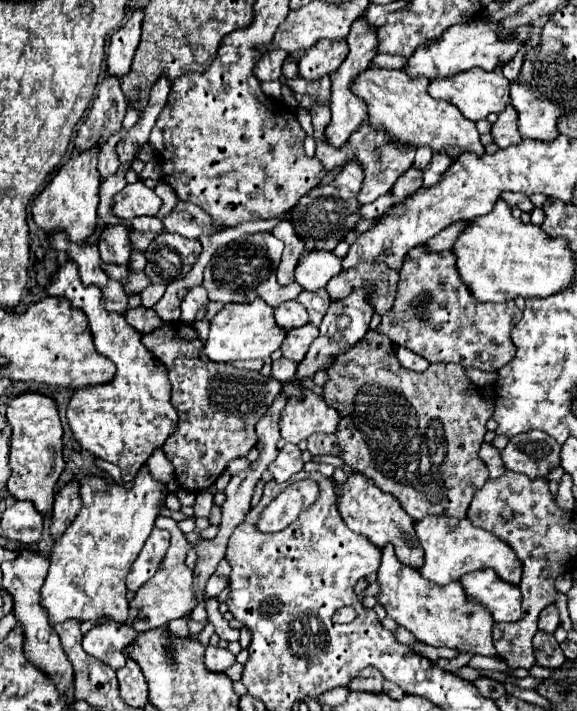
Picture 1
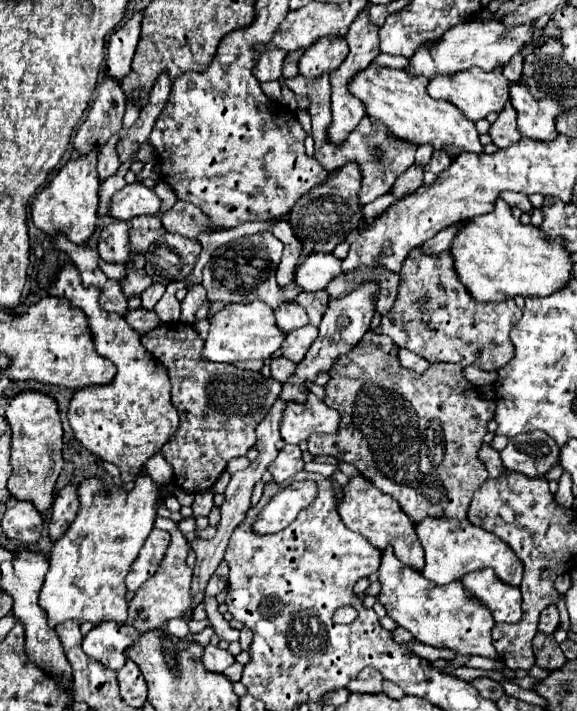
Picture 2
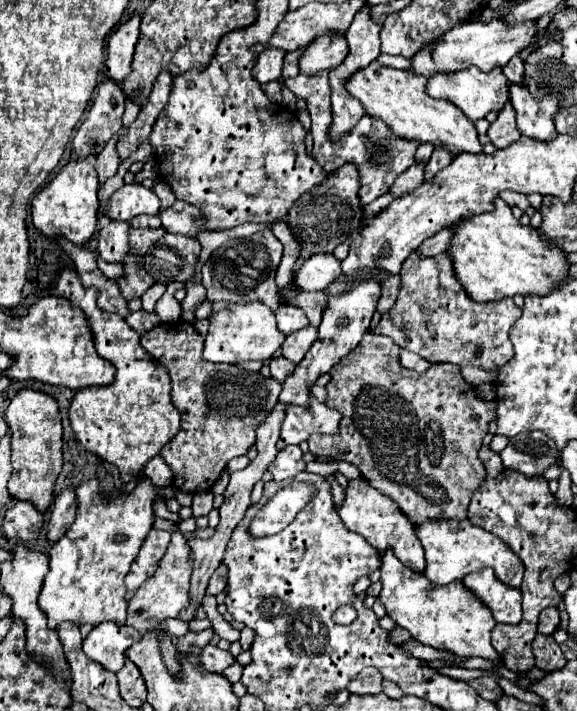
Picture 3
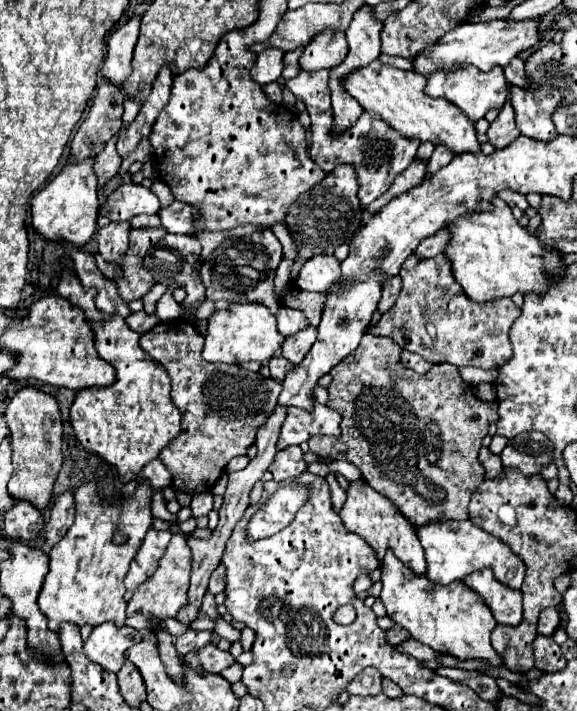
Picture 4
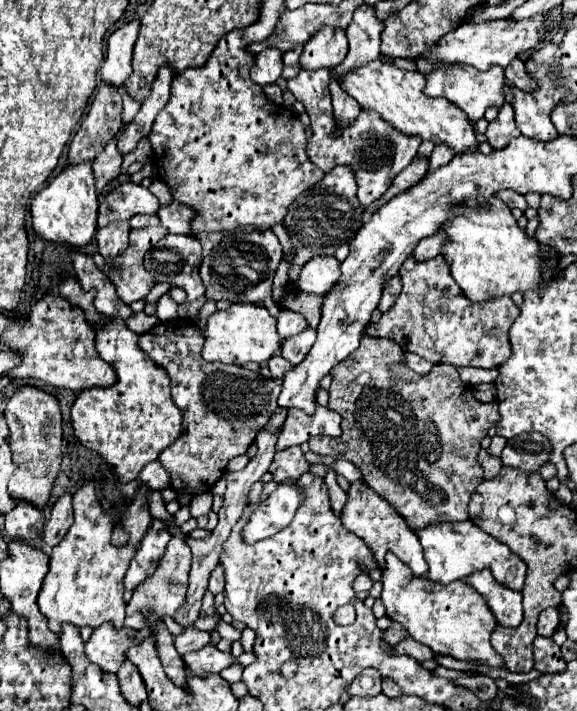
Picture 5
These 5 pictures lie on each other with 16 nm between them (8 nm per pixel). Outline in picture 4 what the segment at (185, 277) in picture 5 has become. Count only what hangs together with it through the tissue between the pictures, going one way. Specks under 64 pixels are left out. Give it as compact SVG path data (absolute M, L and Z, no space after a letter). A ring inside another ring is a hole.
M166 234L154 248L148 250L148 256L144 256L144 268L154 276L156 282L180 284L186 290L186 298L183 302L186 308L190 308L192 302L198 302L205 298L206 288L200 283L198 264L200 264L200 242L198 242L198 238L182 236L182 234Z

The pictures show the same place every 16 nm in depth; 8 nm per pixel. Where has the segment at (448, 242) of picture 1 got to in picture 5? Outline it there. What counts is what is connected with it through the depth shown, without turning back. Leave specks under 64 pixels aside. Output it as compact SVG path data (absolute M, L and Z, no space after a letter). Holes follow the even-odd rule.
M434 234L434 236L428 236L428 238L422 238L416 248L412 250L412 256L416 260L430 260L430 258L436 258L438 252L440 252L440 244L442 244L442 234Z

